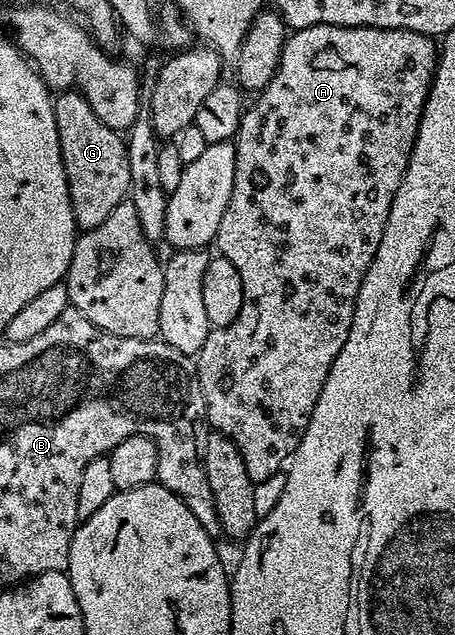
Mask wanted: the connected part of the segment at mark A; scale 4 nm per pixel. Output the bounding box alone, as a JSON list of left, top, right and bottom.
[196,25,439,483]

